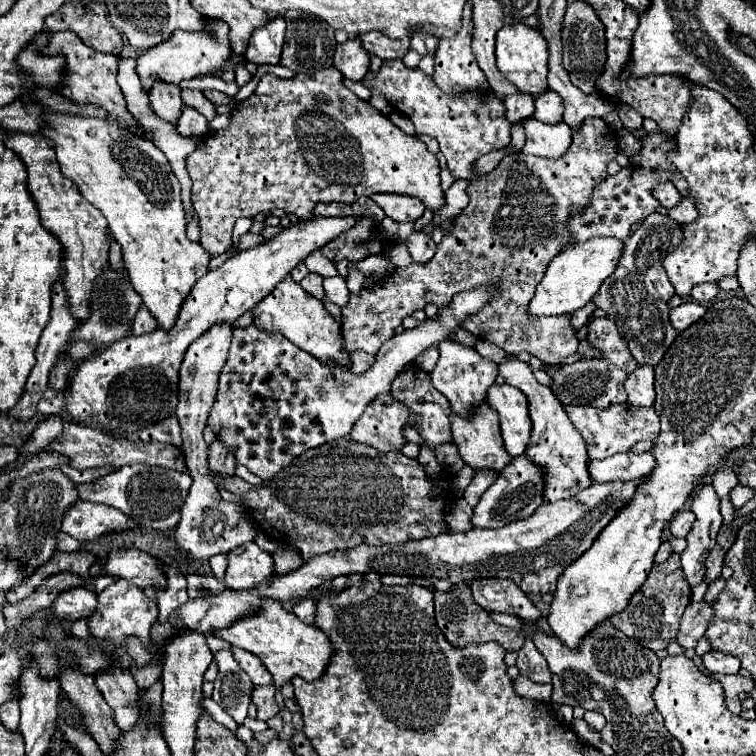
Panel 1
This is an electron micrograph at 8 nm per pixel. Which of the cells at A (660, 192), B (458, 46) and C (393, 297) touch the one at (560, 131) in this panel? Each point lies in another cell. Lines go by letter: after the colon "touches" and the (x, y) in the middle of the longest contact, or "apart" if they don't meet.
A: apart
B: apart
C: touches (550, 157)

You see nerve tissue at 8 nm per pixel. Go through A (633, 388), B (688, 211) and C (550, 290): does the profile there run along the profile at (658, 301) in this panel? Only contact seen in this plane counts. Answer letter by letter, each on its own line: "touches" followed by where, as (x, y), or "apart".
A: touches (647, 364)
B: touches (673, 219)
C: touches (611, 273)

